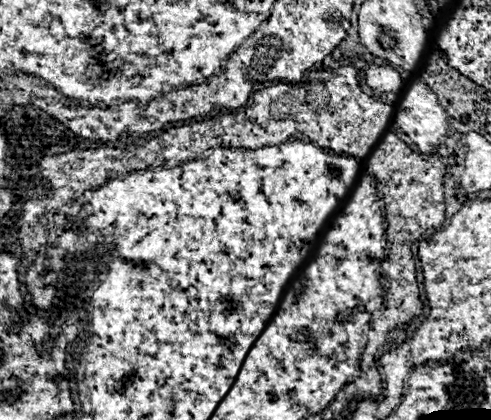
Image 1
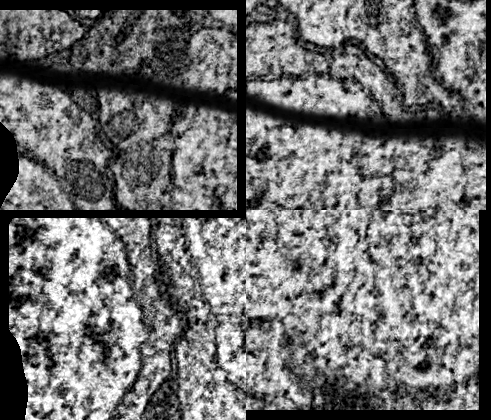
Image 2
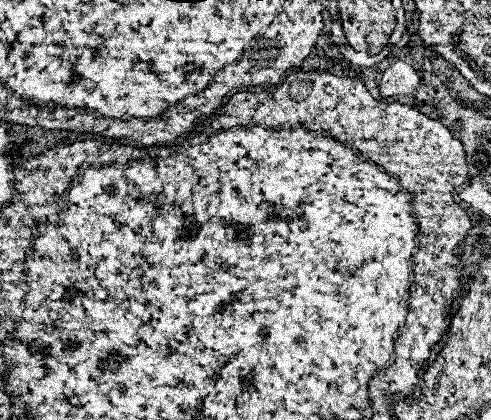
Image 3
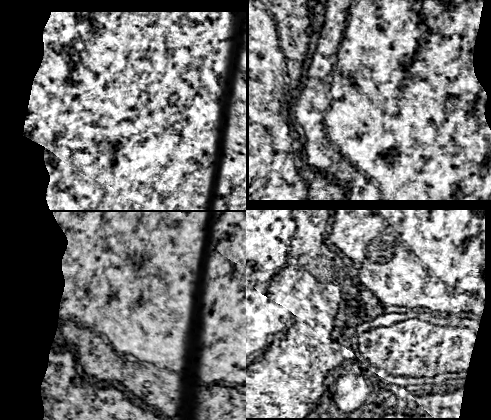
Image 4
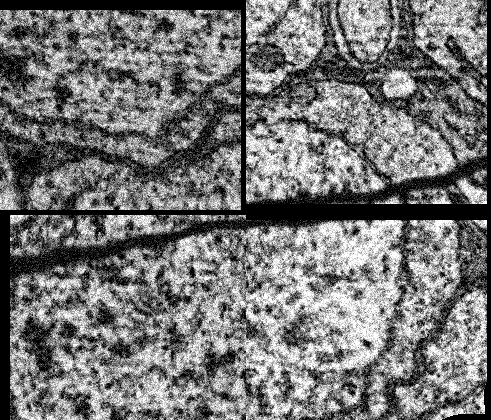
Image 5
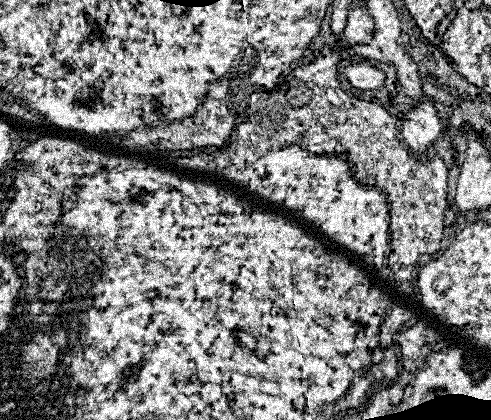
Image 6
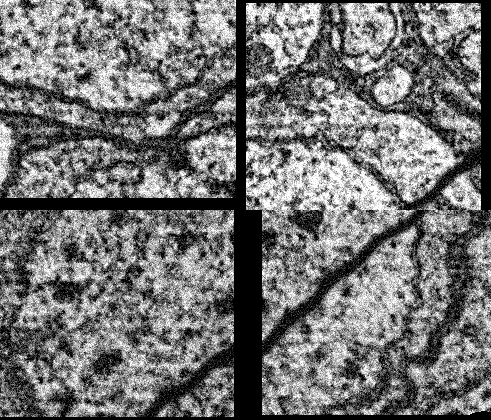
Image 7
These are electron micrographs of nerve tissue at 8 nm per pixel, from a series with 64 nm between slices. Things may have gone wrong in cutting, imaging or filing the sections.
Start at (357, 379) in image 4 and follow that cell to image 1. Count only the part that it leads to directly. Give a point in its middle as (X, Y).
(382, 78)

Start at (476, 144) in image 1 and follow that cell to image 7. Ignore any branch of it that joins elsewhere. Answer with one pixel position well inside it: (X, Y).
(457, 184)

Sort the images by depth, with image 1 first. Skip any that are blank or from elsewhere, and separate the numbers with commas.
1, 6, 2, 7, 3, 5, 4

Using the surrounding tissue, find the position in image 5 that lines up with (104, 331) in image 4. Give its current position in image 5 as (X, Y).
(371, 362)

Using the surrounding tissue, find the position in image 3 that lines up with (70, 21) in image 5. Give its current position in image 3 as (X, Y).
(90, 8)

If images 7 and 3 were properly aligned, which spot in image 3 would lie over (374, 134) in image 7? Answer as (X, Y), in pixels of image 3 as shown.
(377, 130)

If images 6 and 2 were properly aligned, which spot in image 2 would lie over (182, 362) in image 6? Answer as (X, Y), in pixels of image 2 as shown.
(388, 264)

